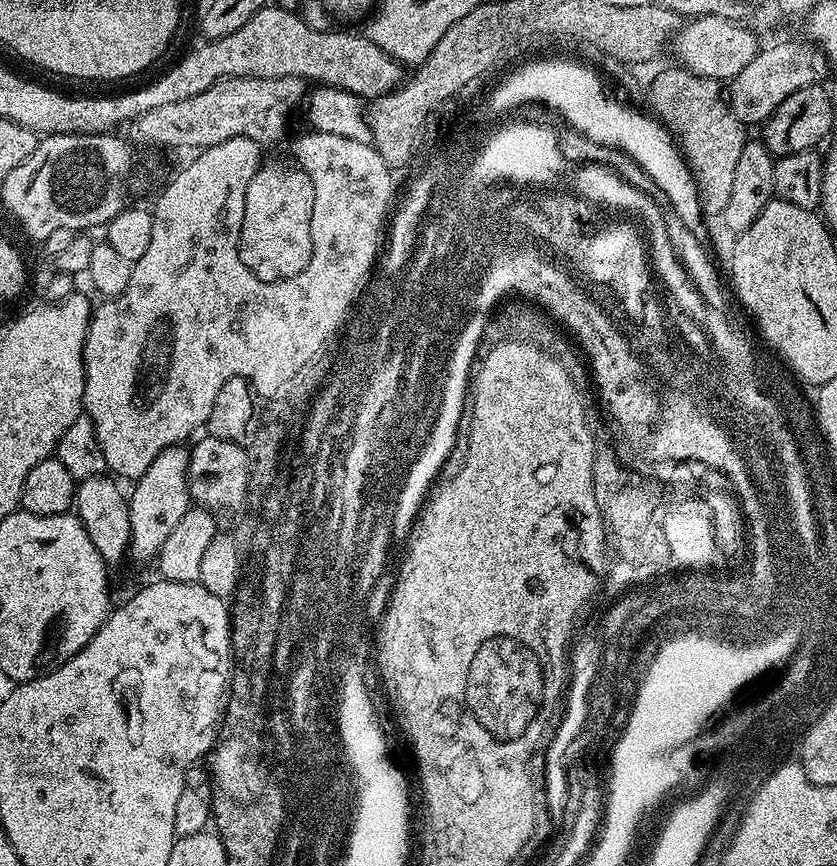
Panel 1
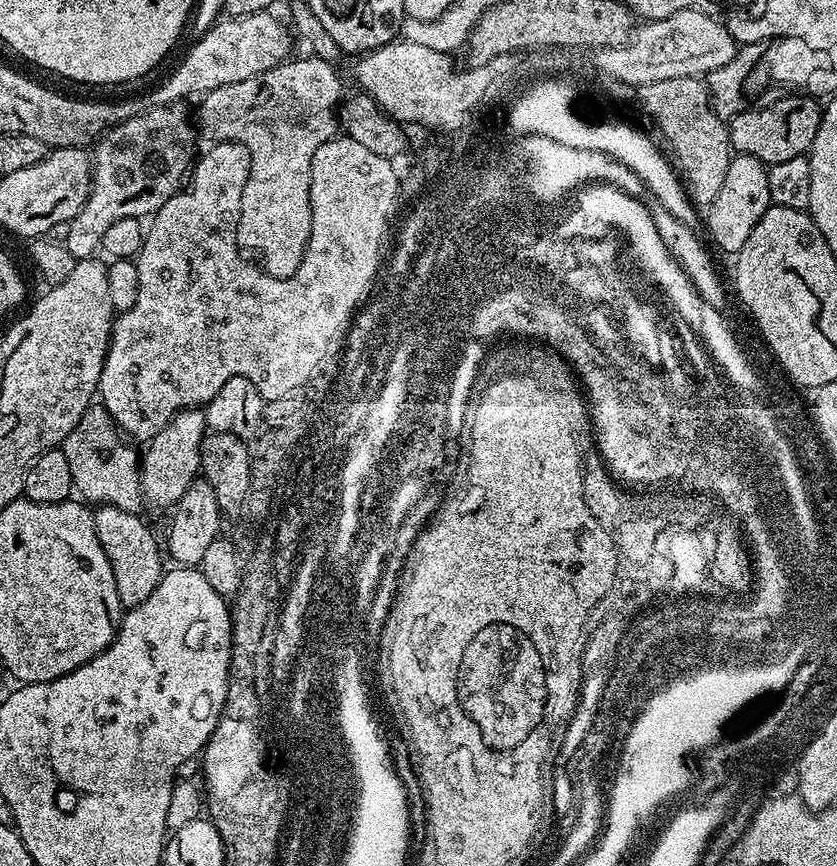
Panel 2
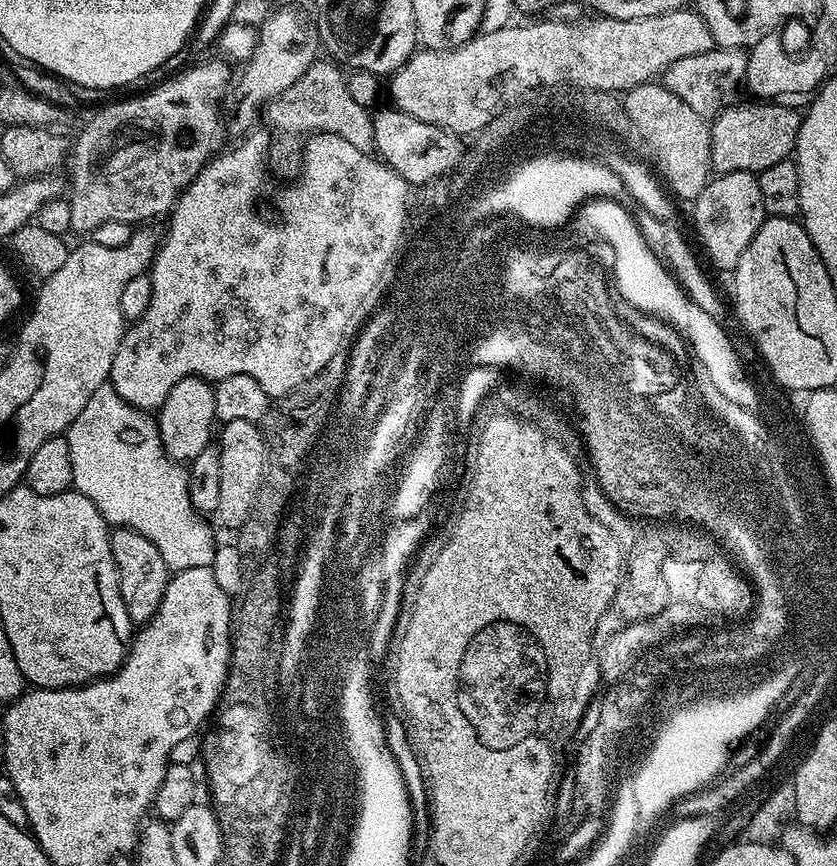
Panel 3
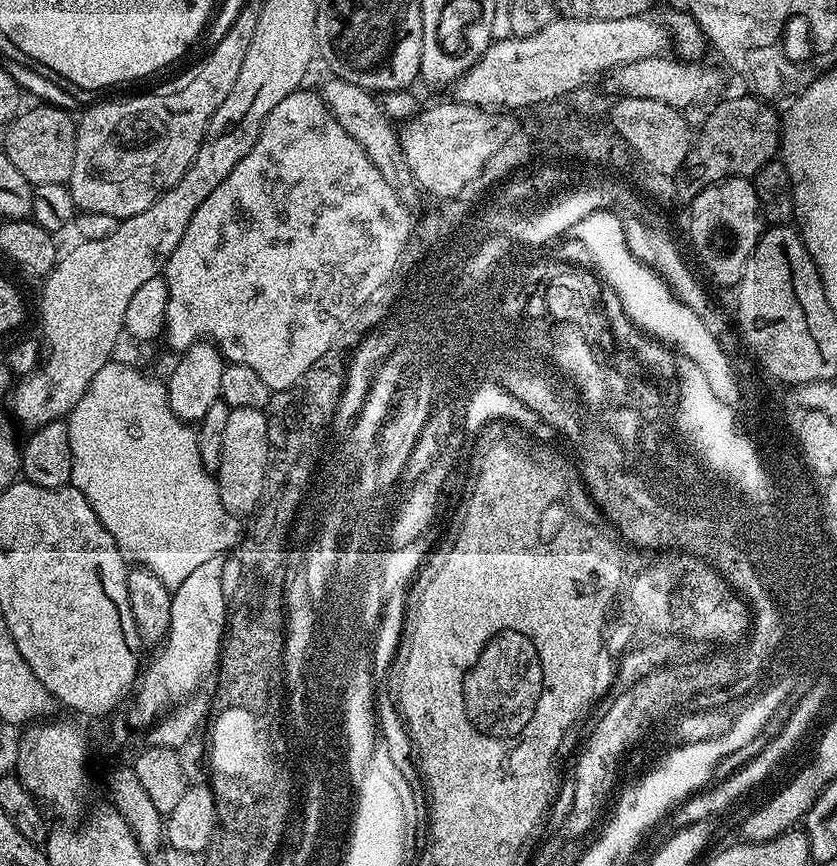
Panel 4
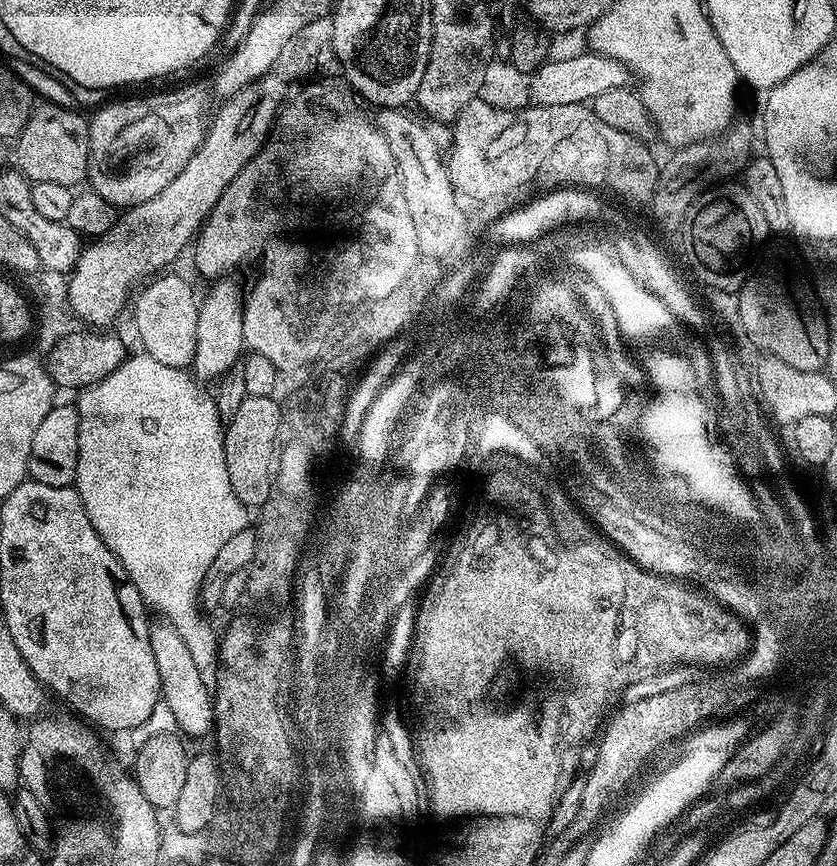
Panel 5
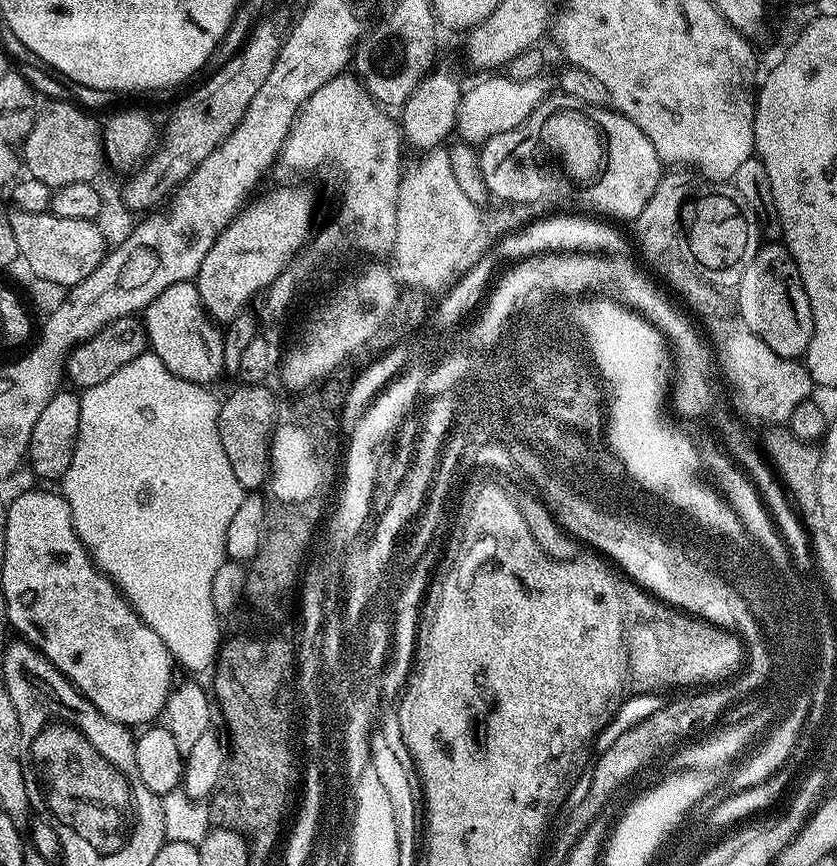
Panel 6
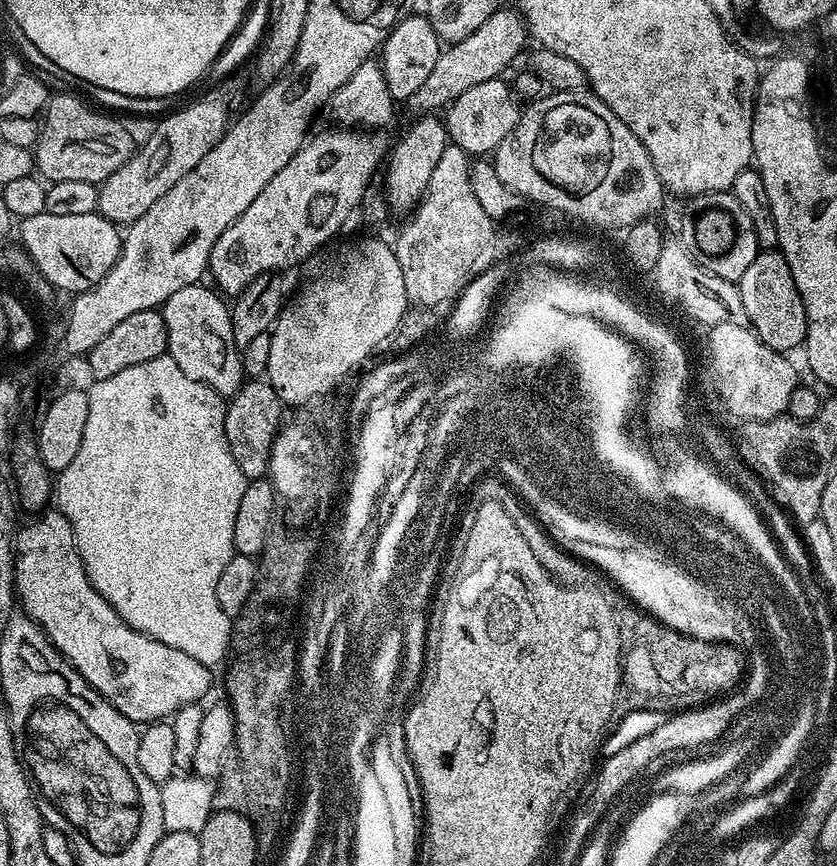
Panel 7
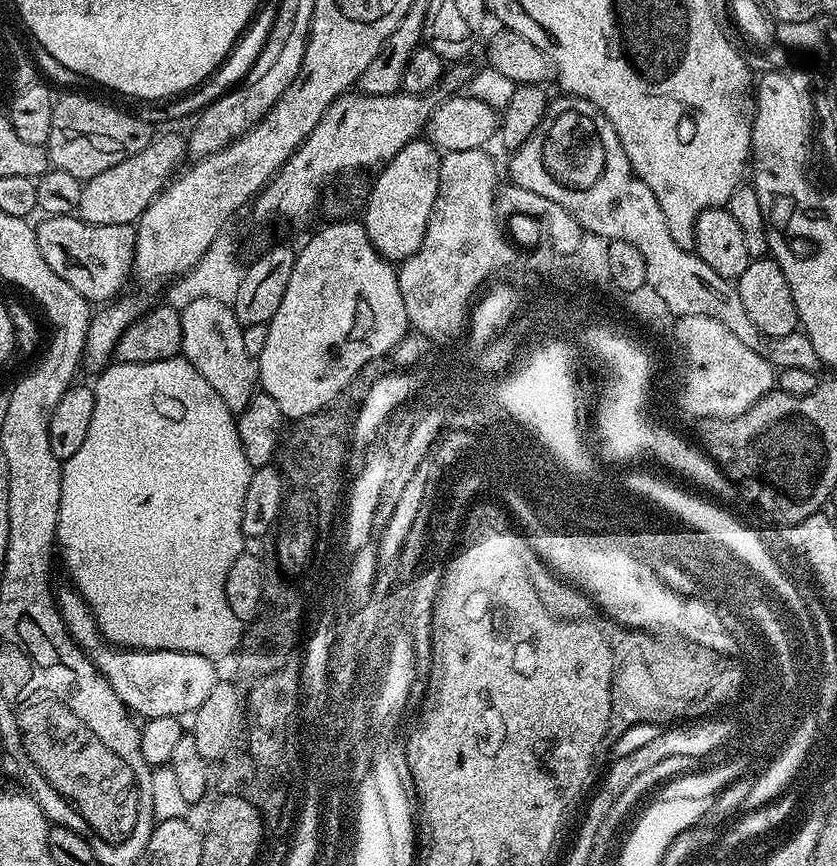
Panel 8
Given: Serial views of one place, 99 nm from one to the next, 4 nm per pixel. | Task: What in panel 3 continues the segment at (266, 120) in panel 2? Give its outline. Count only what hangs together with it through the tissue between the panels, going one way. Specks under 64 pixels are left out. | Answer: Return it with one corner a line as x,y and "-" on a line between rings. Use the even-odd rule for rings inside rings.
324,58
317,59
316,63
310,66
310,70
306,70
306,74
302,74
302,78
298,78
298,82
290,86
290,90
286,90
277,100
267,105
266,120
267,116
272,123
270,132
274,137
275,147
277,144
284,155
276,162
277,168
282,172
297,167
297,157
295,160
292,155
295,152
297,155
301,151
301,142
305,138
317,132
338,134
346,138
346,142
356,144
358,150
366,153
371,153
374,148
374,130
369,109
354,102
354,94
350,94
347,75
335,63

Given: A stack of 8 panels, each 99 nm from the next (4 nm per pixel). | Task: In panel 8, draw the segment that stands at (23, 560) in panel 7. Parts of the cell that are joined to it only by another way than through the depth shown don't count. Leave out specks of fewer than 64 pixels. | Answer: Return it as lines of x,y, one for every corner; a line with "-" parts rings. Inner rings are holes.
75,590
60,592
58,603
72,639
88,653
97,670
114,686
114,694
122,698
129,712
137,717
166,718
167,716
191,717
206,702
210,690
218,682
215,674
216,661
211,656
203,656
197,652
179,652
178,650
162,650
149,648
147,650
123,650
105,642
96,620
88,609
88,604

